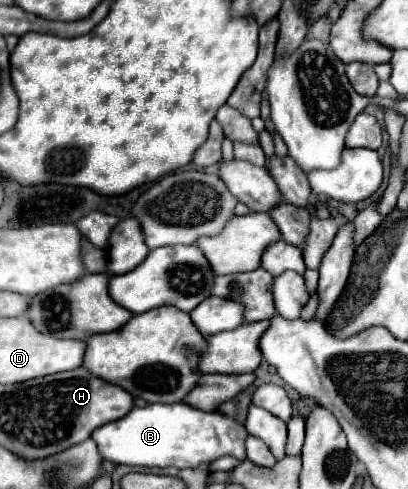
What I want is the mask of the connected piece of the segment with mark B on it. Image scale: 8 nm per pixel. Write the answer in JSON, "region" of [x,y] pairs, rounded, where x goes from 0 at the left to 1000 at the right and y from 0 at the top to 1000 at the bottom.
{"region":[[[449,822],[434,826],[360,826],[326,834],[297,859],[277,859],[243,871],[223,896],[238,904],[238,920],[252,941],[306,953],[429,953],[478,957],[493,945],[522,945],[542,933],[576,933],[600,941],[600,871],[542,843],[493,843]]]}

